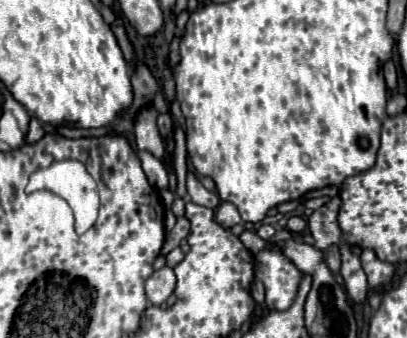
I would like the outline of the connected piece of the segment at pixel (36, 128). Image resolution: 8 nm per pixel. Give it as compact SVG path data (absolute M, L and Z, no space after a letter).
M31 118L29 132L27 132L27 142L29 142L29 144L33 144L33 142L39 142L43 136L45 136L45 130L43 130L41 122L39 122L37 118Z

